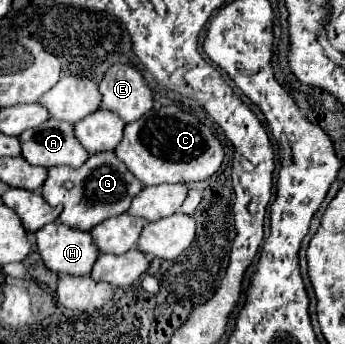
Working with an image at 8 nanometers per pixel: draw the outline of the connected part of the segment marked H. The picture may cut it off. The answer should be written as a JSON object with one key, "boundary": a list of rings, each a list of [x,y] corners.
{"boundary":[[[60,221],[36,231],[36,251],[46,269],[58,275],[88,275],[98,257],[90,233],[66,229]]]}

